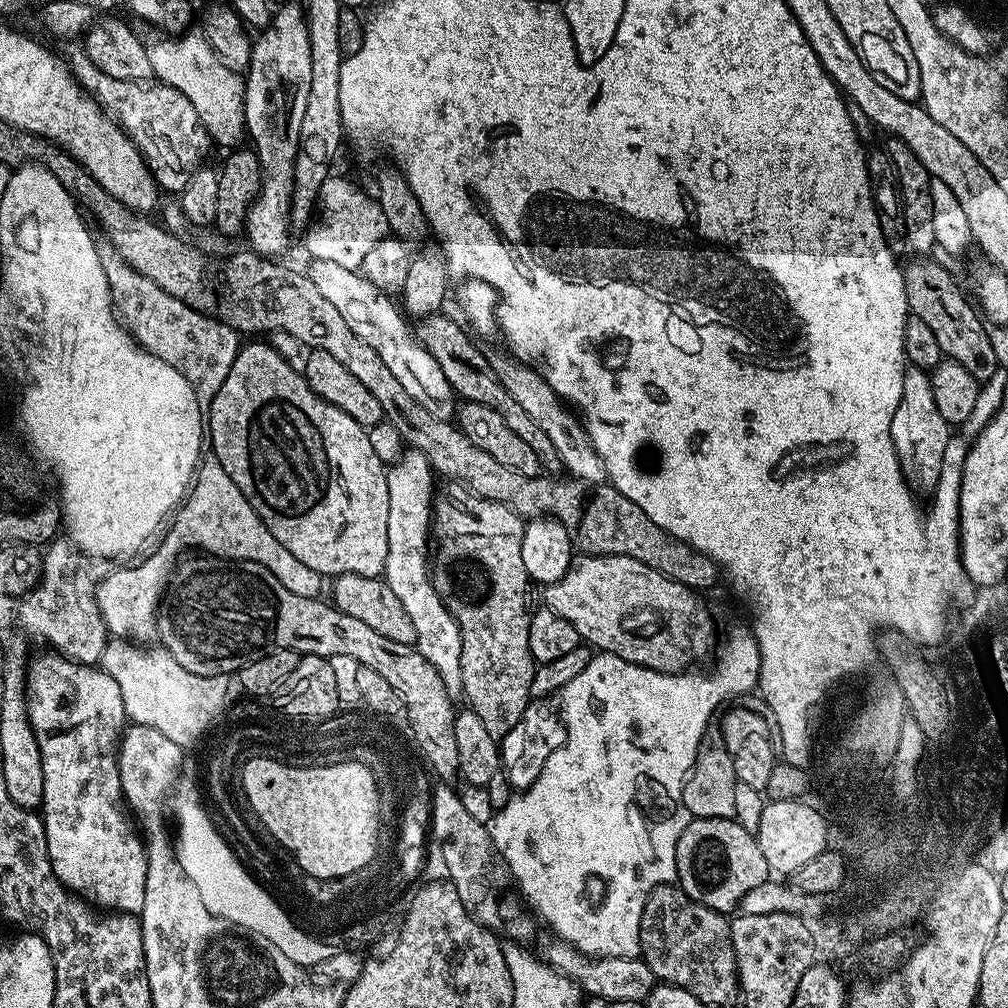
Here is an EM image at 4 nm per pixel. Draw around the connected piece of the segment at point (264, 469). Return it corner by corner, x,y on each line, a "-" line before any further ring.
268,342
245,343
241,347
240,353
234,358
234,366
230,366
230,374
226,374
226,382
222,382
218,394
214,394
211,404
206,408
206,432
210,437
211,455
215,456
218,462
222,462
222,470
226,470
230,478
234,478
234,486
238,486
238,490
246,494
250,506
254,506
258,518
262,518
266,530
270,530
270,534
274,534
274,538
278,538
278,542
282,542
282,546
286,546
286,550
290,550
290,554
294,554
294,558
298,558
302,566
310,566
310,570
314,570
322,578
335,578
346,574
383,577
388,549
386,522
390,518
390,490
385,461
380,460
378,454
374,454
368,429
354,422
354,418
350,418
346,410
338,410
338,406
318,398
318,394
310,390
303,371
296,369
295,372
292,368
294,367
290,361
278,354
278,350
272,348

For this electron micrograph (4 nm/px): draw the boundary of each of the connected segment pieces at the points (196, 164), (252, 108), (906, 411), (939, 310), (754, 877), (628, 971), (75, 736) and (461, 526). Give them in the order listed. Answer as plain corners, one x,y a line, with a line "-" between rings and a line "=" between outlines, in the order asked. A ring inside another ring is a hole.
76,46
76,49
66,56
66,60
81,89
91,96
136,143
136,151
144,156
155,183
165,193
183,192
184,183
188,181
191,173
201,167
203,160
200,159
207,154
208,143
210,144
208,129
202,126
198,118
199,111
190,106
190,98
186,98
177,88
172,88
169,84
159,82
135,84
110,78
110,74
102,74
102,70
98,70
98,66
90,62
90,58
80,46
=
284,4
273,11
267,28
263,29
264,40
256,40
252,46
252,56
246,69
244,92
242,95
242,124
247,135
252,136
251,145
260,160
262,183
260,195
248,210
246,237
252,251
260,256
280,258
288,248
290,233
290,209
292,206
292,177
290,162
295,160
298,150
298,129
306,114
306,97
310,95
310,30
303,7
=
909,367
905,371
902,378
902,398
898,402
898,410
894,410
890,434
900,463
900,471
904,473
909,488
917,493
932,494
938,486
939,475
942,474
950,425
946,418
942,418
938,406
934,403
932,377
925,369
=
912,258
905,268
903,265
908,311
926,322
926,326
934,333
934,338
938,338
940,351
947,359
958,362
958,366
962,366
962,370
966,370
966,374
970,374
975,380
988,380
998,365
993,347
990,346
985,321
974,307
969,293
967,296
960,289
960,284
952,277
951,270
943,268
938,261
932,259
=
692,818
689,819
686,830
682,830
682,838
678,838
676,878
679,888
694,902
715,912
732,914
739,909
742,898
746,898
750,890
762,886
770,879
770,873
766,866
766,858
762,858
762,850
758,846
755,835
743,829
735,818
=
559,938
553,939
553,941
553,944
542,953
548,967
580,985
589,997
601,996
610,1002
644,1002
658,984
655,974
643,958
634,960
610,958
609,956
593,958
579,952
571,944
565,944
=
59,654
48,655
52,656
40,656
32,665
30,663
27,665
26,695
28,697
28,717
32,723
34,734
38,738
38,746
42,750
42,774
44,775
42,819
48,839
48,853
54,866
54,874
64,883
65,888
79,894
89,902
95,902
97,905
100,903
102,907
108,908
104,910
115,910
120,914
139,914
142,910
142,902
146,898
148,853
145,841
141,839
134,827
133,817
126,811
124,792
120,789
120,762
118,757
120,742
126,727
122,690
118,690
118,682
114,682
114,678
110,678
110,674
106,674
104,669
99,666
79,664
77,660
69,660
68,657
=
453,483
449,492
435,497
432,506
430,540
434,551
430,556
430,575
440,601
448,607
460,627
462,638
462,696
468,699
467,707
486,726
486,731
496,739
505,736
522,718
526,706
533,699
532,679
537,663
530,654
528,629
528,587
530,581
522,563
522,534
525,521
510,506
493,500
481,500
461,484

